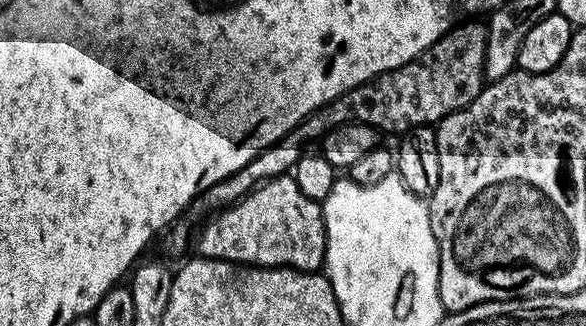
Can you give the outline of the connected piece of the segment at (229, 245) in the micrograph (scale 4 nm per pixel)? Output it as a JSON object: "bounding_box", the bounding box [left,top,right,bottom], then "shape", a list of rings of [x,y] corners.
{"bounding_box":[196,174,326,273],"shape":[[[293,174],[269,179],[255,187],[233,207],[207,218],[204,226],[196,235],[197,254],[204,259],[227,259],[233,263],[249,263],[251,267],[292,267],[296,271],[315,273],[323,270],[326,261],[326,219],[322,215],[322,204],[300,193]]]}

